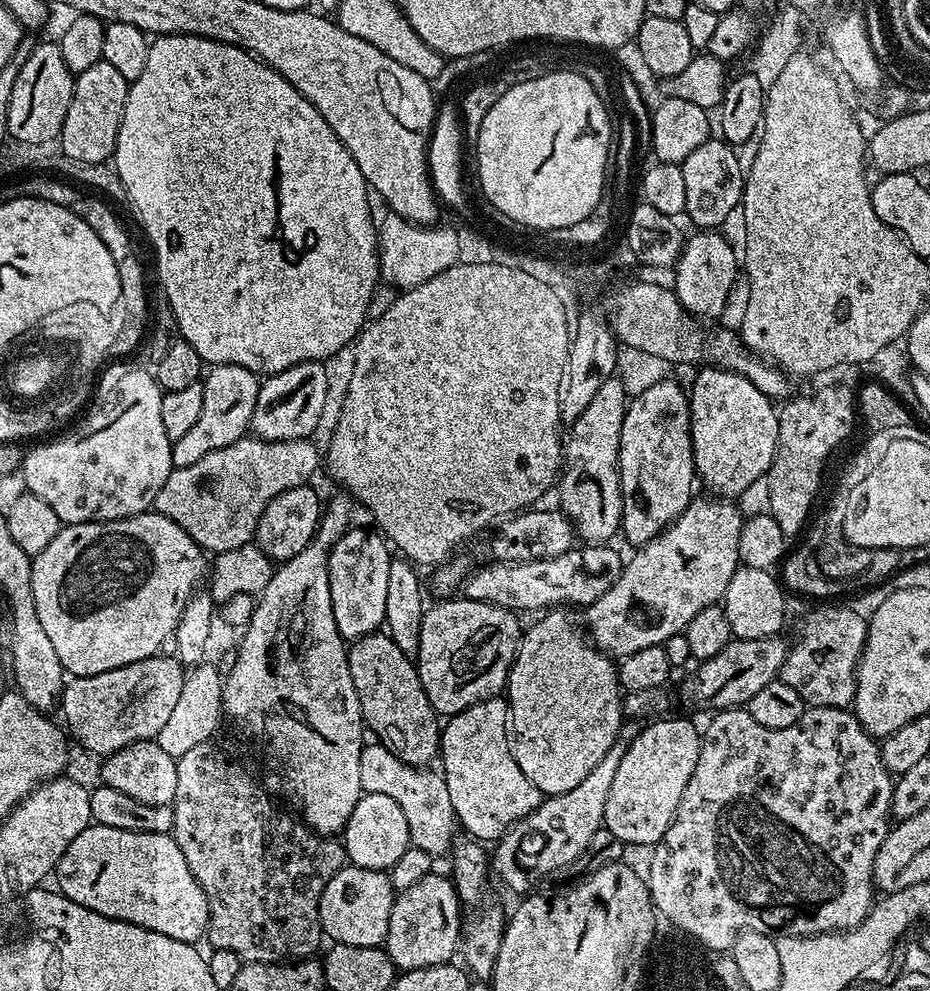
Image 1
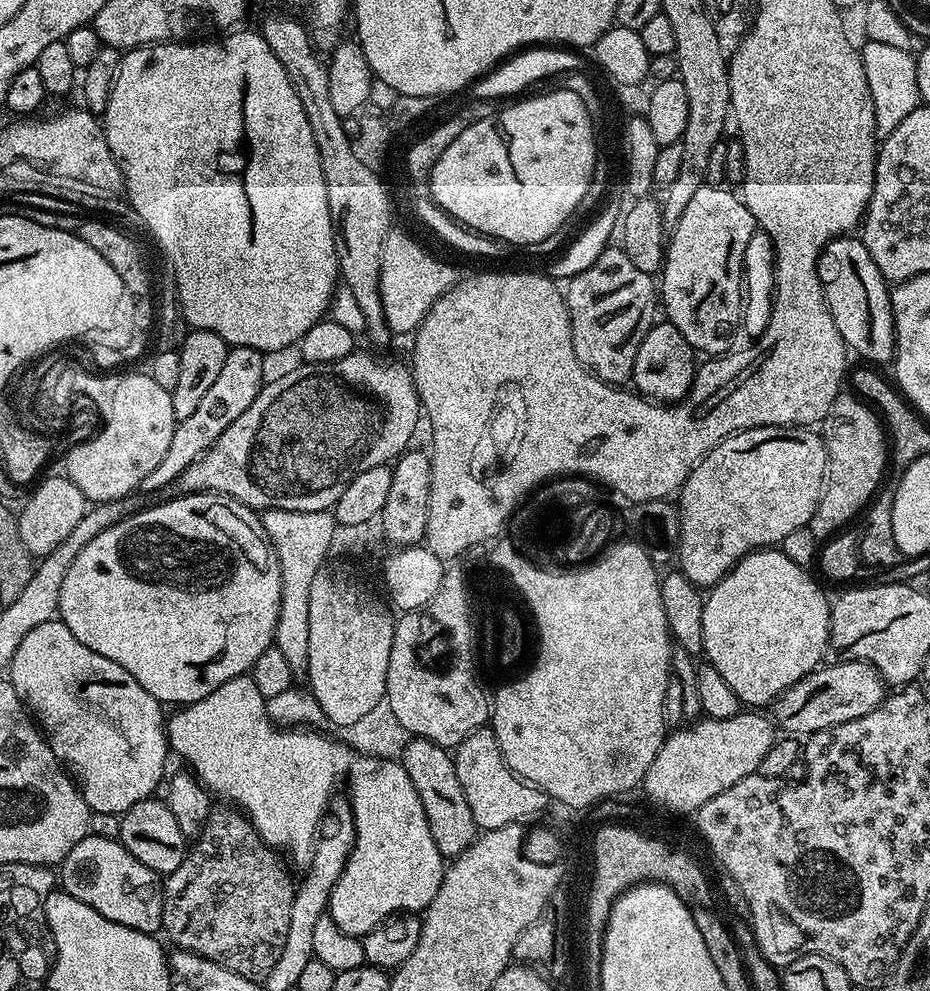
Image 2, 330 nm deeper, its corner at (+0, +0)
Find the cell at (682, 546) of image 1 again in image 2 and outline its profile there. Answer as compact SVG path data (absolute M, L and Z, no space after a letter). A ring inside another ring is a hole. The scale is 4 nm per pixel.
M762 426L761 428L742 430L741 432L735 432L733 436L727 436L722 443L714 446L714 450L710 450L710 454L706 454L706 458L702 458L702 462L698 462L698 466L694 466L694 470L686 478L684 485L680 487L678 493L678 511L680 513L679 571L683 572L686 578L690 578L690 582L694 582L697 588L711 590L749 552L783 545L786 534L790 534L793 530L799 528L807 528L809 522L812 521L812 515L820 501L820 493L824 491L824 474L827 471L828 455L824 449L824 437L819 431L813 430L811 427Z

